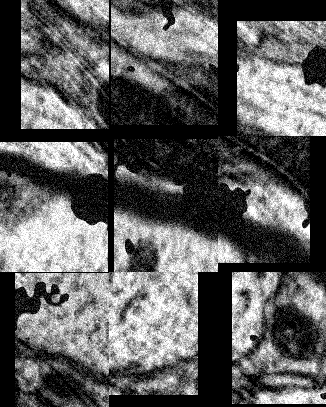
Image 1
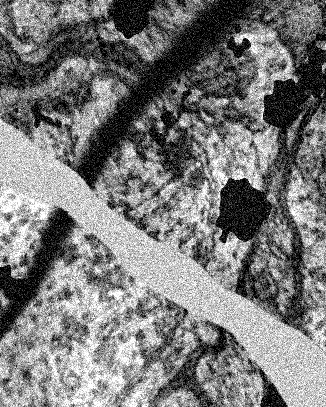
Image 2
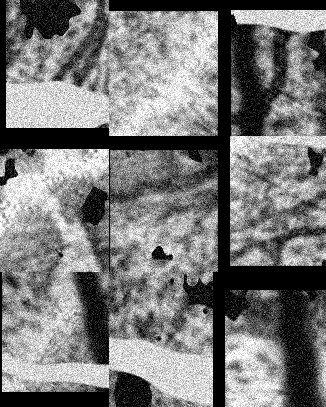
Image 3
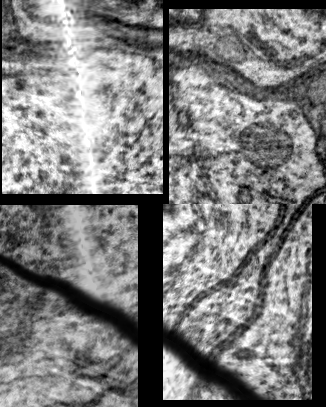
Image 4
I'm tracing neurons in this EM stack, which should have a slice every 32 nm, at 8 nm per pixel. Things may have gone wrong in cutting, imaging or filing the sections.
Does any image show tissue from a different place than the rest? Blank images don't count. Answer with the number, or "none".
1

